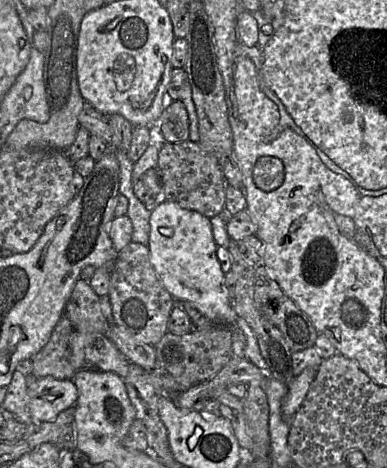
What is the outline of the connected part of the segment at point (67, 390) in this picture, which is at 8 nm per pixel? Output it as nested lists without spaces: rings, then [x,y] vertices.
[[[44,376],[27,386],[28,409],[33,421],[53,420],[60,412],[75,405],[78,390],[72,379]]]

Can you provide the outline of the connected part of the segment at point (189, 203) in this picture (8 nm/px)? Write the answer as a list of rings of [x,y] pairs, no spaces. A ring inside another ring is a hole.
[[[190,140],[164,142],[158,153],[156,168],[160,173],[165,200],[175,202],[184,209],[196,211],[209,219],[225,215],[226,179],[216,156],[199,143]]]

